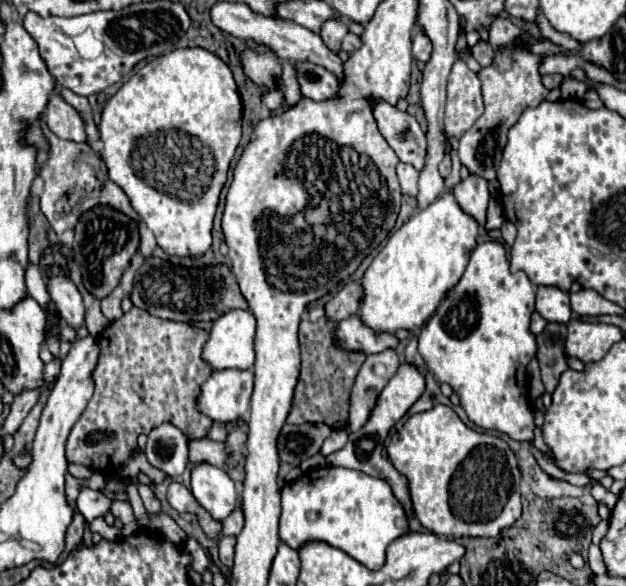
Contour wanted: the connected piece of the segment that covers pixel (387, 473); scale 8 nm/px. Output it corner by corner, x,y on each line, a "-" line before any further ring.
406,361
400,363
396,375
394,375
394,377
386,383
386,387
380,391
378,401
376,401
374,409
370,411
370,417
368,417
366,425
364,425
358,433
350,433
348,443
346,443
340,451
336,451
336,453
332,453
332,455
326,457
326,463
328,463
328,465
338,465
338,467
346,467
346,469
356,469
356,471
362,471
362,473
366,473
366,475
370,475
370,477
384,479
384,481
392,487
396,499
404,505
406,511
410,511
410,497
408,497
406,479
404,479
404,477
392,467
392,463
384,457
384,441
386,441
390,429
392,429
392,427
408,413
408,409
422,397
424,389
426,389
426,377
424,377
424,373
422,373
416,365
412,365
412,363
406,363

